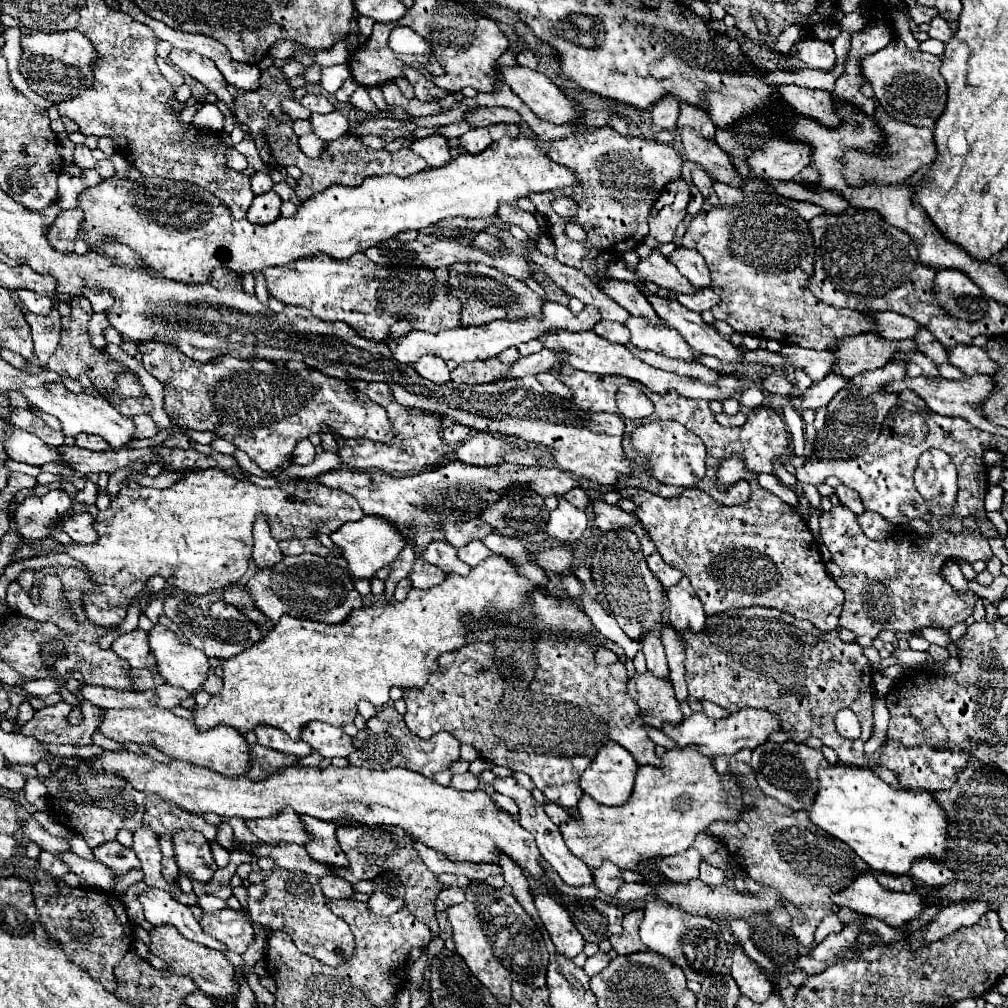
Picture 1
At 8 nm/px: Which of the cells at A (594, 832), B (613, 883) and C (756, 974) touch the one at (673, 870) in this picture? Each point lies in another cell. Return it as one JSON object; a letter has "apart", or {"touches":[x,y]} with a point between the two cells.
{"A":{"touches":[671,855]},"B":"apart","C":"apart"}

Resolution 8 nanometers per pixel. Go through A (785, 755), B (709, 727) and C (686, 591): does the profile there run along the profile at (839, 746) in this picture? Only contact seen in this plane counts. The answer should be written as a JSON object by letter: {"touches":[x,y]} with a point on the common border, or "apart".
{"A":{"touches":[795,741]},"B":{"touches":[761,708]},"C":{"touches":[694,632]}}

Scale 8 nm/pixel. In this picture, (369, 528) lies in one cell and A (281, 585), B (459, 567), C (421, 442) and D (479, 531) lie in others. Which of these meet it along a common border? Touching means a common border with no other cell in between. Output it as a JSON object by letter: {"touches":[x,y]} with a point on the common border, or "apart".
{"A":{"touches":[349,574]},"B":"apart","C":"apart","D":"apart"}

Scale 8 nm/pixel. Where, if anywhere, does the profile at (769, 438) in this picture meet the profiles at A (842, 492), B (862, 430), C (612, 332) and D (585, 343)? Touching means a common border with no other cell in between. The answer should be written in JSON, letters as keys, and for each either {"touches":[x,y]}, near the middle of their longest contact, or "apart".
{"A":"apart","B":"apart","C":"apart","D":{"touches":[683,395]}}

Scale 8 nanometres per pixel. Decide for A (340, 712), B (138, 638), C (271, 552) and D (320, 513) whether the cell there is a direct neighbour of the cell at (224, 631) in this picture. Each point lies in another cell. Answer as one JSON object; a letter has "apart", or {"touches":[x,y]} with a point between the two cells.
{"A":{"touches":[242,650]},"B":"apart","C":"apart","D":{"touches":[192,593]}}

